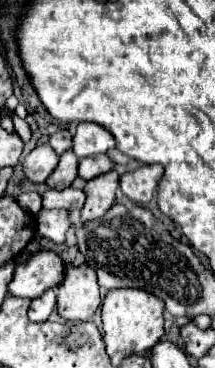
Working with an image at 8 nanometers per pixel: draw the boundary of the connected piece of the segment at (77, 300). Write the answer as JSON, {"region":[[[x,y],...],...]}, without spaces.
{"region":[[[88,264],[66,266],[66,276],[58,286],[58,314],[64,320],[88,320],[100,306],[100,286],[96,272]]]}

